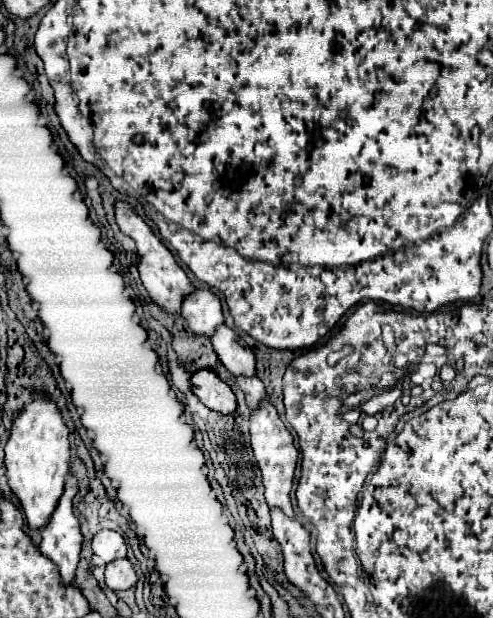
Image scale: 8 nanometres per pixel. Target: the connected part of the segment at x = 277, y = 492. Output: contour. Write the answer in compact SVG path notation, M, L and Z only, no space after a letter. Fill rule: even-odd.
M264 400L264 406L250 416L250 436L252 436L252 450L258 462L258 468L262 472L262 484L264 484L264 496L270 508L280 508L288 518L294 516L292 504L290 504L290 488L294 480L294 468L298 460L298 450L292 444L292 434L286 430L282 420L276 414L276 408L270 404L270 400Z

